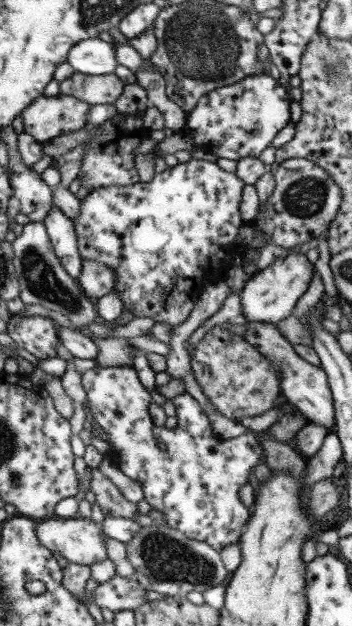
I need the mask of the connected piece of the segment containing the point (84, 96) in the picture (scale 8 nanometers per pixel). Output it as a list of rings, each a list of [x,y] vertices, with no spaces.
[[[75,72],[69,79],[58,83],[61,95],[77,97],[79,101],[85,101],[89,105],[115,104],[118,97],[123,94],[124,83],[115,74],[86,74]]]

